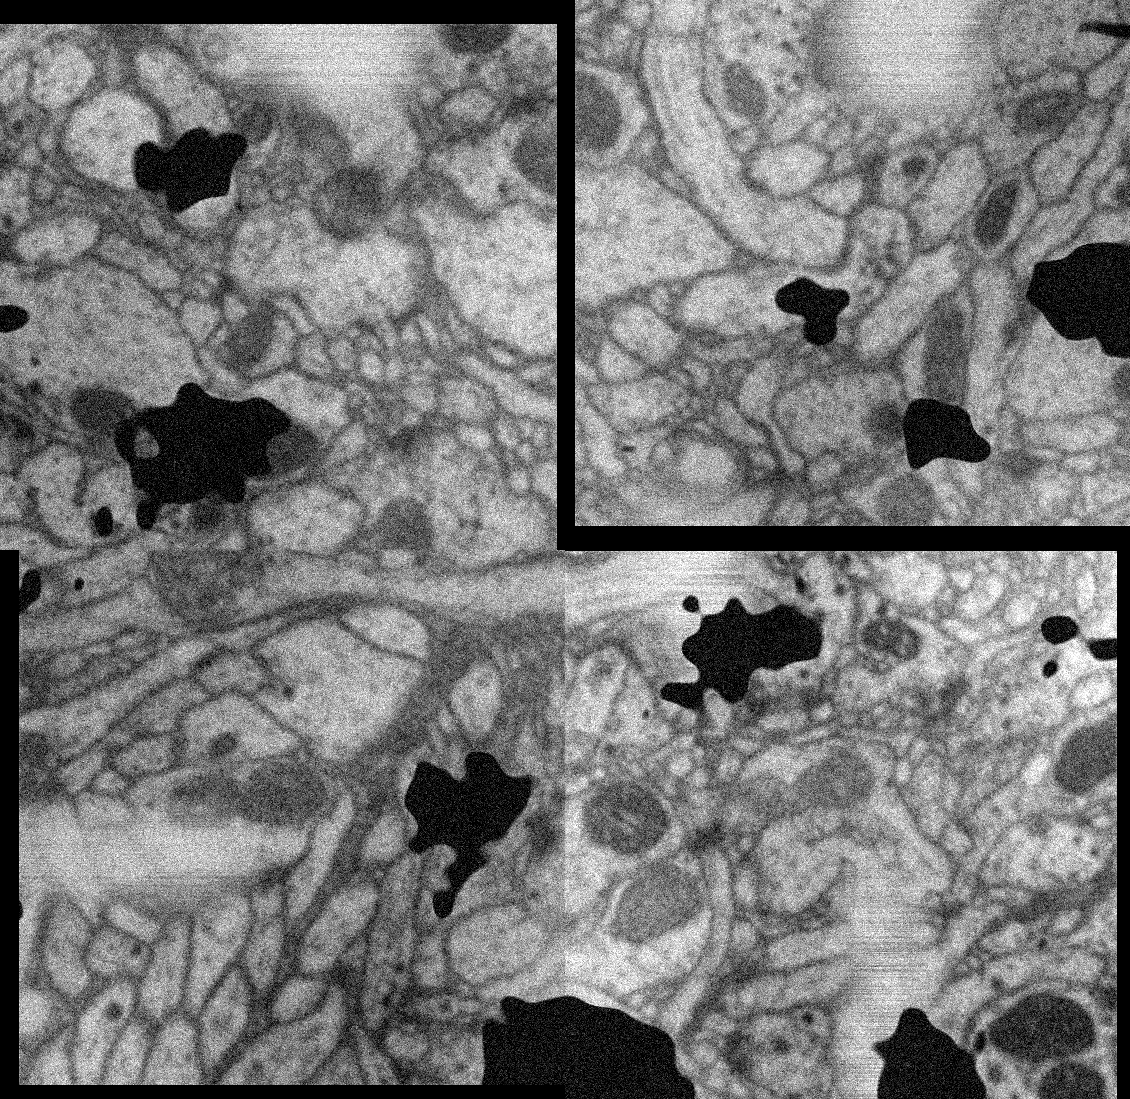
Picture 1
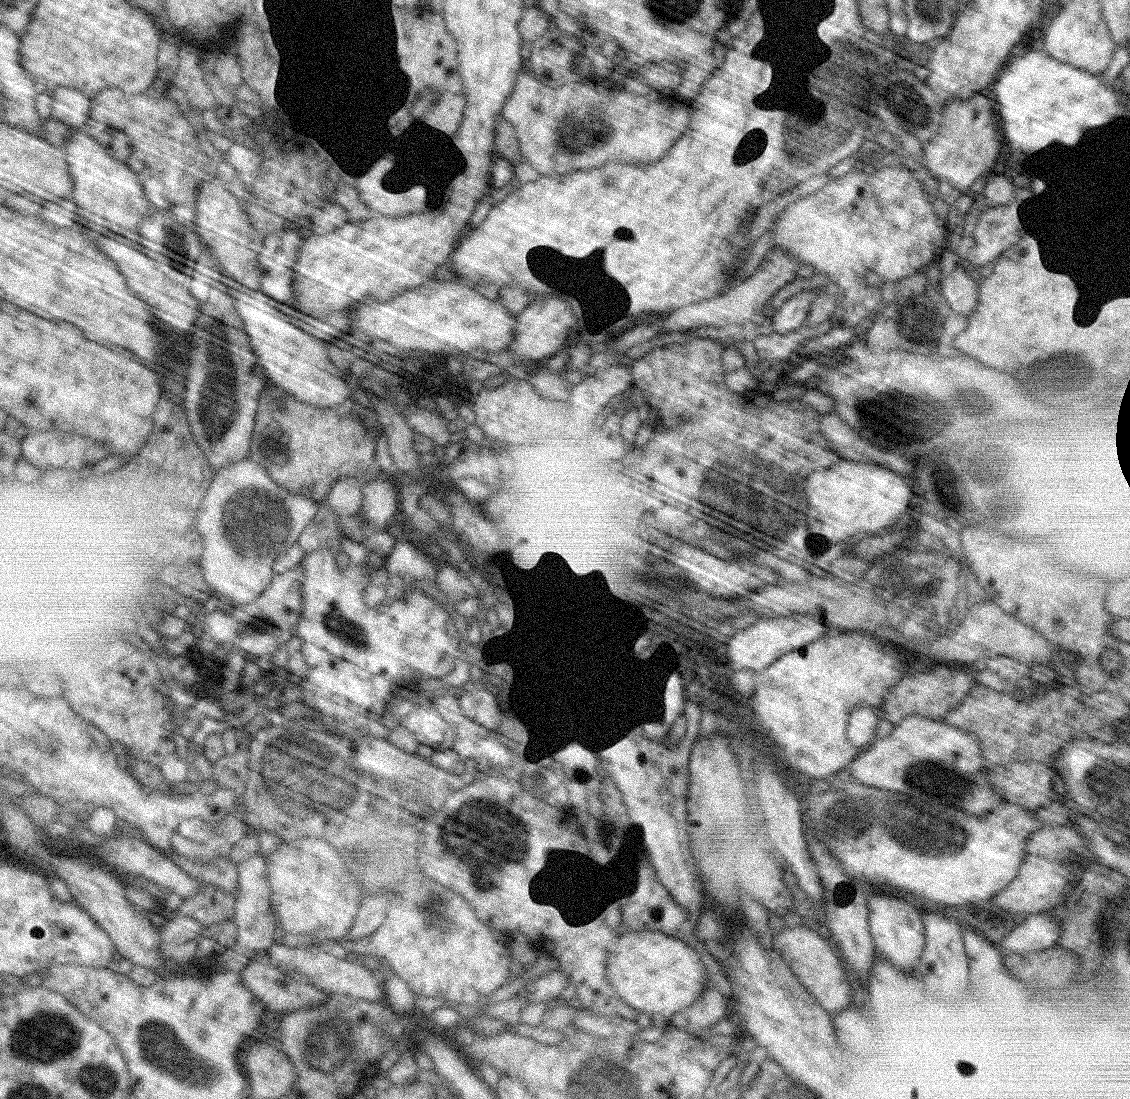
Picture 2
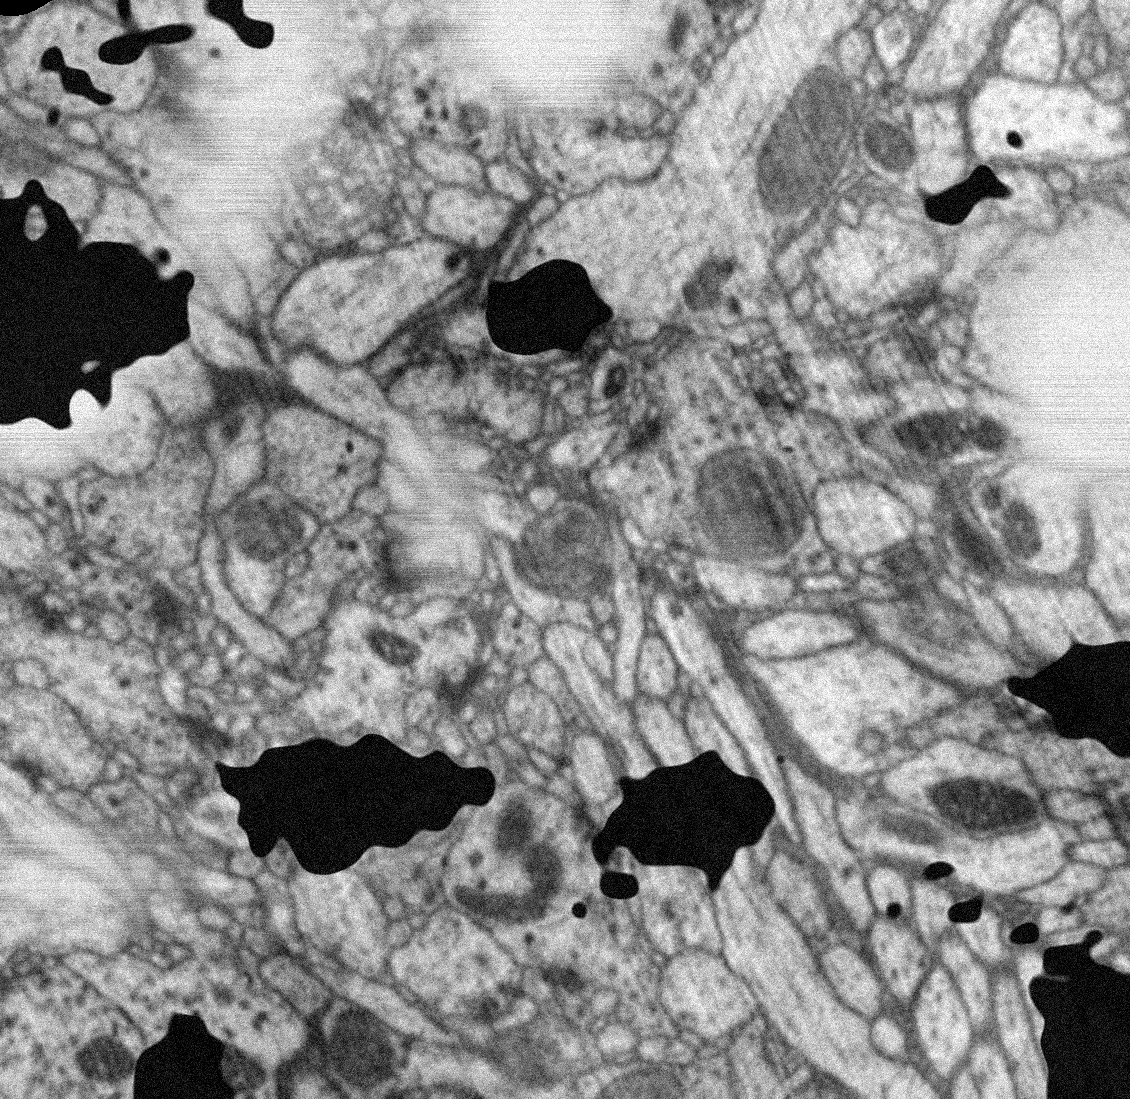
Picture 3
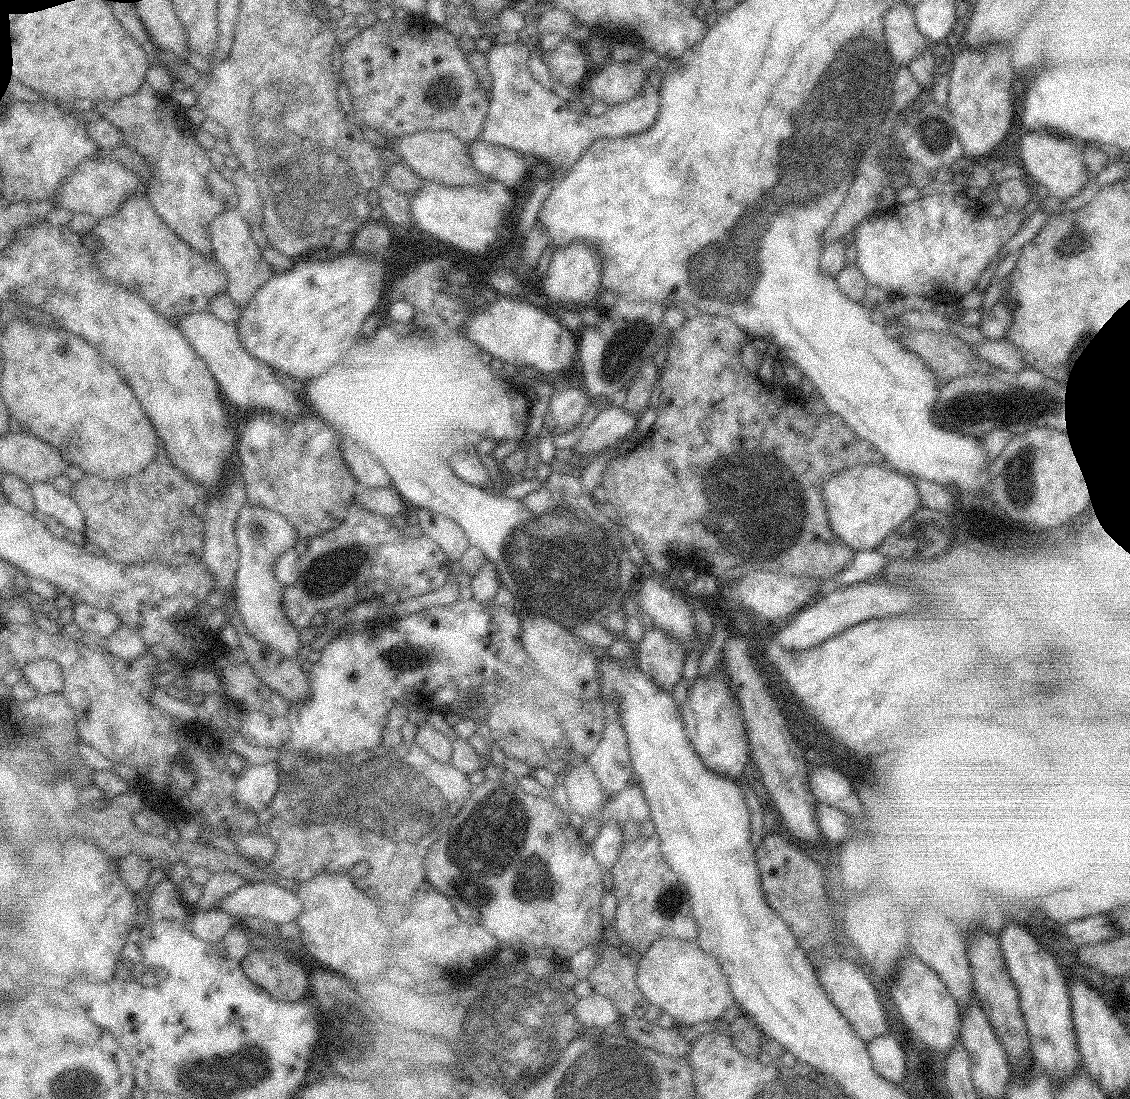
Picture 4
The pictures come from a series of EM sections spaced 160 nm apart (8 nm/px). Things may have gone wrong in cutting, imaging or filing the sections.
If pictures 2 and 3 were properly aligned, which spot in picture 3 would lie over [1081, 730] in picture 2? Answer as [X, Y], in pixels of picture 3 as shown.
[1098, 757]

